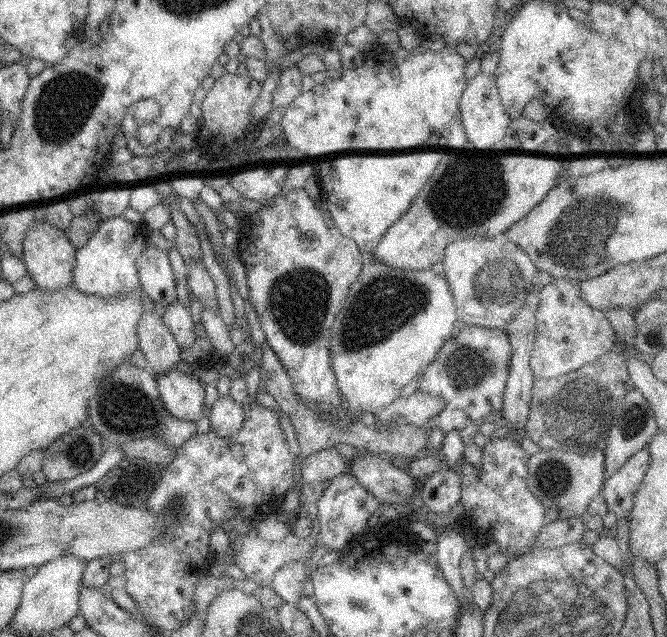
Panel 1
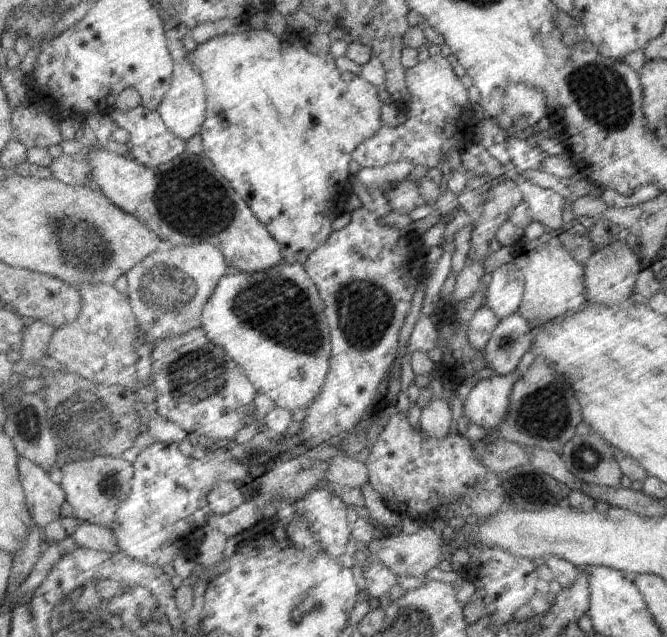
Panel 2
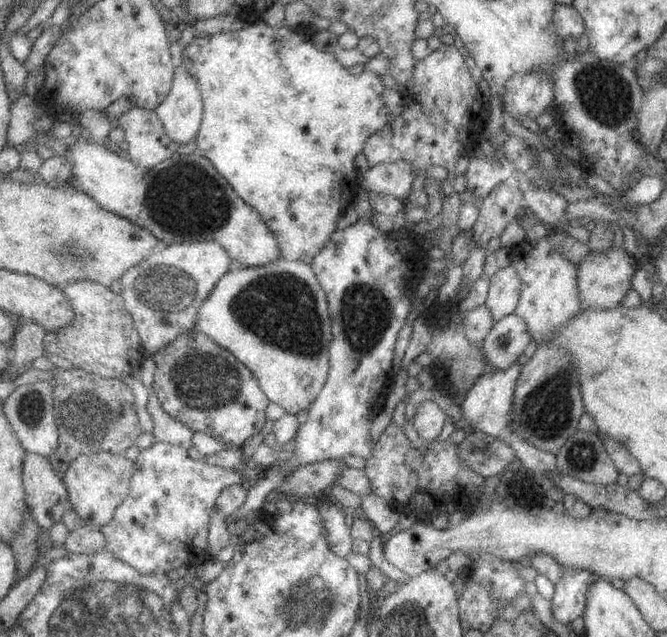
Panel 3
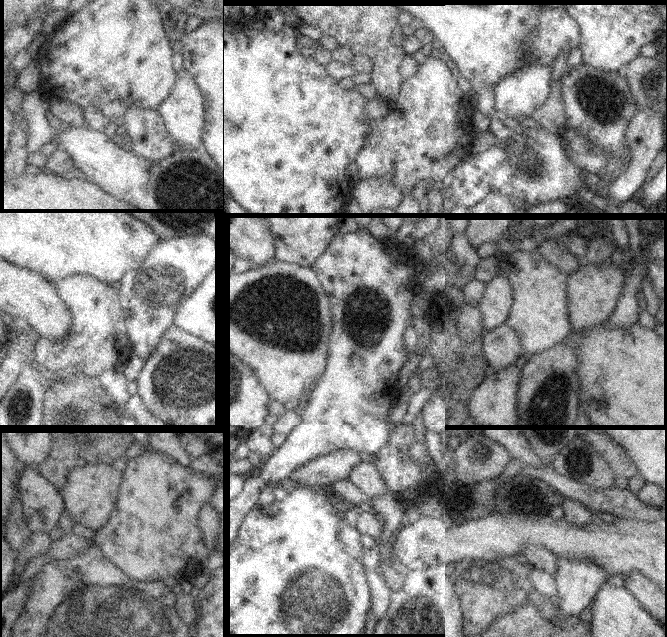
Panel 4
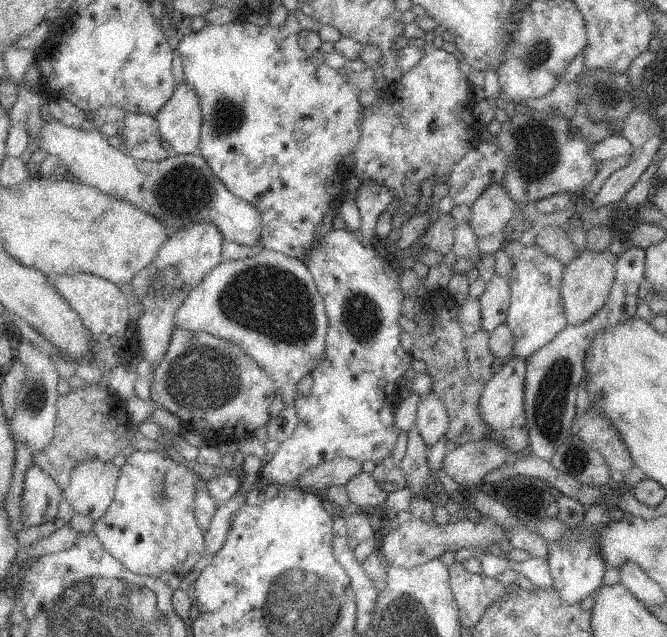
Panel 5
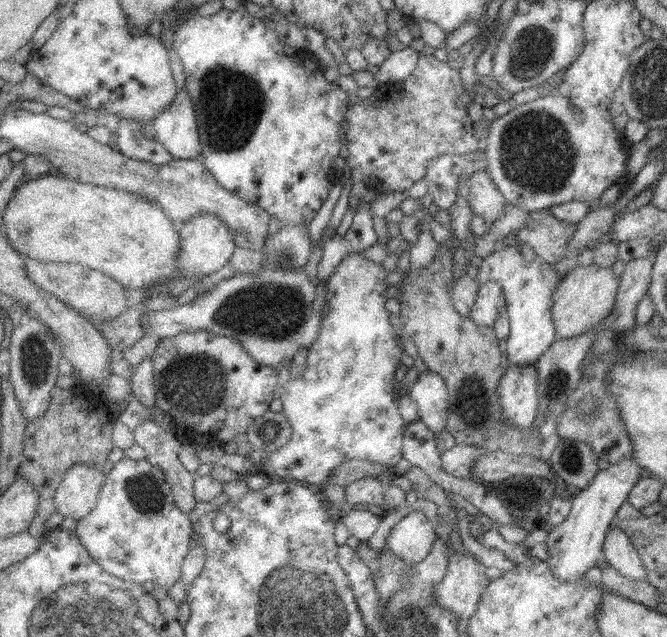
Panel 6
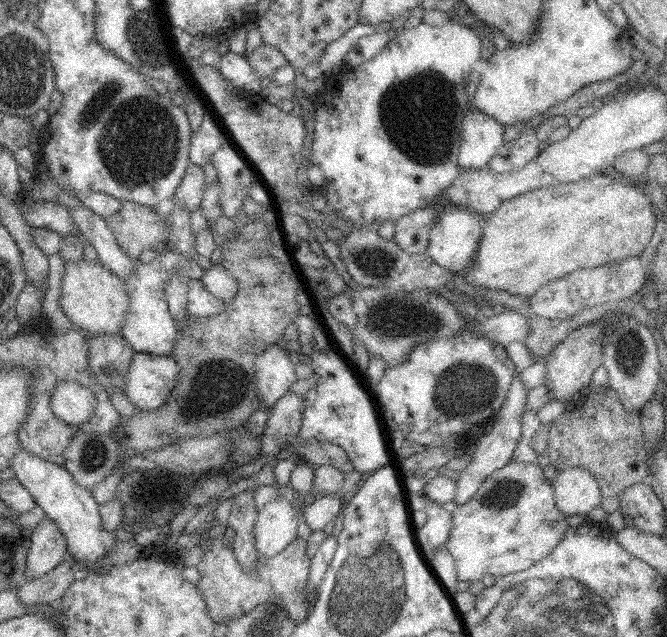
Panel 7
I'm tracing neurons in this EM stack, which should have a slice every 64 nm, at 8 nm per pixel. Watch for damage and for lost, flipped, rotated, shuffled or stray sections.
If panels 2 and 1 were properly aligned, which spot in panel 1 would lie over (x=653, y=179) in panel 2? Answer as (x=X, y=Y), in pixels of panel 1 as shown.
(x=15, y=194)

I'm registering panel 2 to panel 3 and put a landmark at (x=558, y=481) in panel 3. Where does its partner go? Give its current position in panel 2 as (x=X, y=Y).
(x=561, y=480)

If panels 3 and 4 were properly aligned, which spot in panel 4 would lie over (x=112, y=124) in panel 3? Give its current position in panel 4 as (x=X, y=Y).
(x=115, y=120)

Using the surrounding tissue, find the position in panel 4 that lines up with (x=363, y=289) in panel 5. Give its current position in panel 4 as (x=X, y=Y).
(x=368, y=289)

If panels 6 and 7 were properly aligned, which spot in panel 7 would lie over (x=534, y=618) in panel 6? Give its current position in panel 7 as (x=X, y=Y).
(x=137, y=623)

